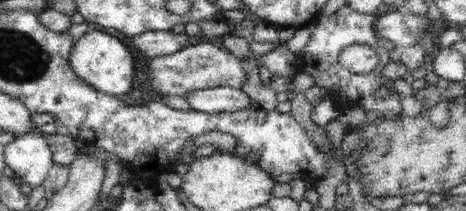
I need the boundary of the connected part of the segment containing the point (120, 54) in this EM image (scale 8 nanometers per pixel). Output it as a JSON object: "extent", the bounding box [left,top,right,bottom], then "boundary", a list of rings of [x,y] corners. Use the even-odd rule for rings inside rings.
{"extent":[70,28,134,96],"boundary":[[[97,28],[82,35],[74,43],[73,54],[70,55],[70,68],[82,82],[90,84],[96,91],[106,92],[110,95],[122,96],[132,89],[134,83],[134,57],[132,51],[106,31]]]}

